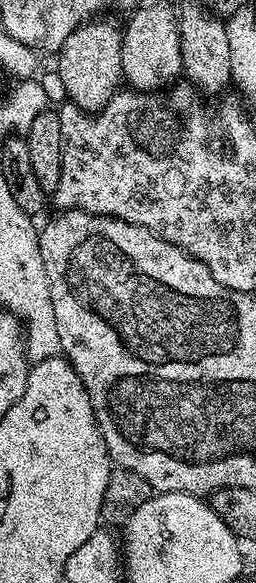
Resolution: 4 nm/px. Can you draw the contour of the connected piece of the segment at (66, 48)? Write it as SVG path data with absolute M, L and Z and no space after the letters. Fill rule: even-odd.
M95 18L68 34L64 46L56 53L58 76L62 79L65 99L85 112L99 112L119 91L123 83L122 75L122 35L118 28L106 18ZM119 83L119 84L118 84Z

